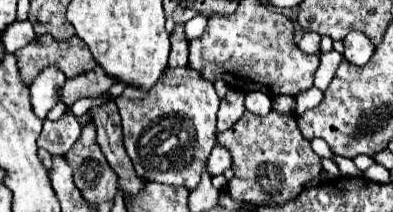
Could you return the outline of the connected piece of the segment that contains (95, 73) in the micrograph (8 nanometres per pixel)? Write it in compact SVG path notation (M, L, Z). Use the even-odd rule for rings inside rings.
M99 66L95 70L89 70L81 76L75 76L71 80L65 82L65 88L61 92L61 100L67 104L67 108L71 108L71 104L77 98L95 98L101 92L107 92L113 84L117 84L117 80L113 80L113 76L109 76L107 72L103 72Z

